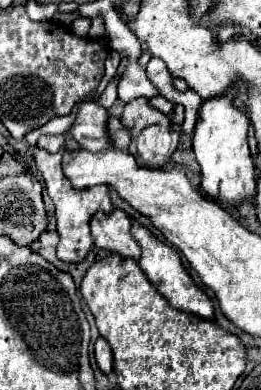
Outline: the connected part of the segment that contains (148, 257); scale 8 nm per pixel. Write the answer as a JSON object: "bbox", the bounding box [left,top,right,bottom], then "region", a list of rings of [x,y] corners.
{"bbox":[132,223,214,321],"region":[[[138,223],[132,225],[132,235],[138,241],[142,255],[138,259],[140,269],[144,269],[144,273],[148,275],[150,283],[168,299],[168,303],[180,311],[192,311],[204,319],[212,319],[214,321],[214,305],[210,301],[210,297],[192,281],[192,277],[188,275],[188,271],[182,265],[180,253],[176,249],[170,249],[166,243],[162,243],[158,237],[154,237],[146,227],[140,227]]]}

